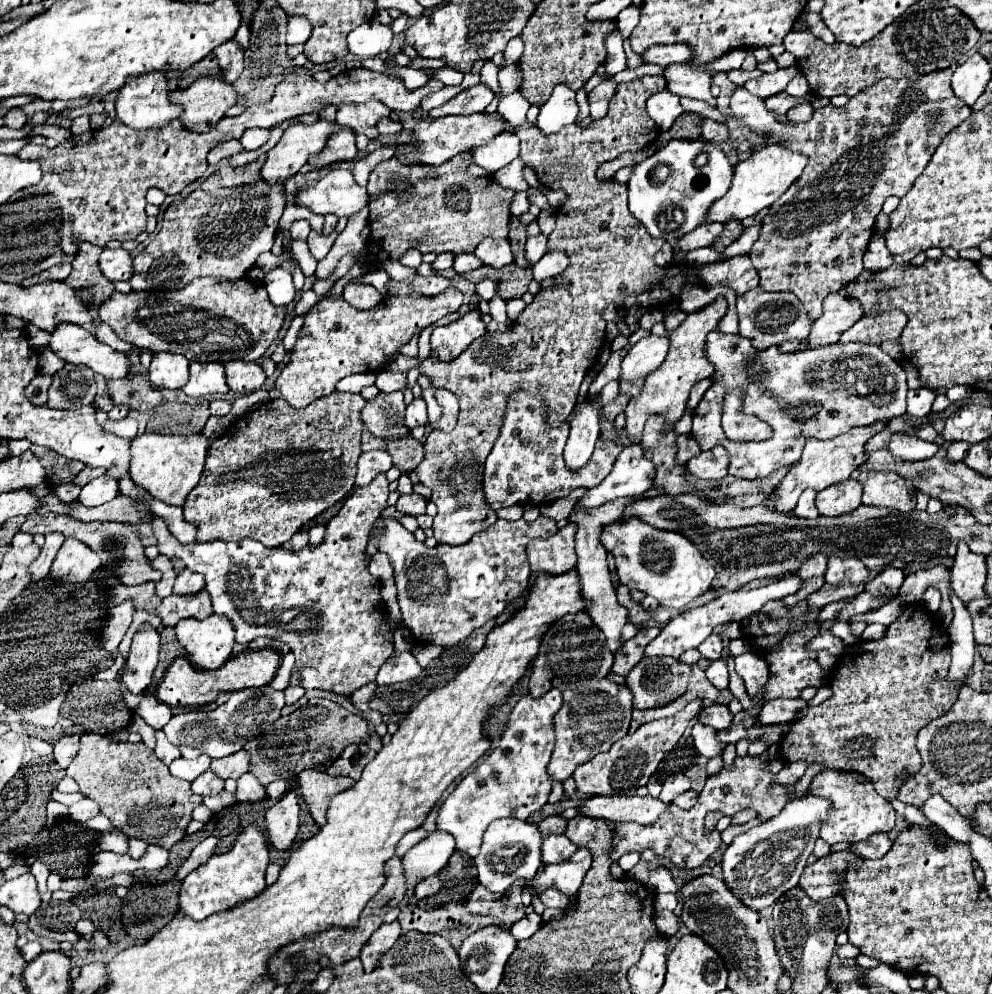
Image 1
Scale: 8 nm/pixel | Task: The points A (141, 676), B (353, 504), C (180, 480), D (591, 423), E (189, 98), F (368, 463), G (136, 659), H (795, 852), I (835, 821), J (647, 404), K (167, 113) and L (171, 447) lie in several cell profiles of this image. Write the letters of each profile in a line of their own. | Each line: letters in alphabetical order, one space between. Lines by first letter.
A G
B
C L
D
E
F
H
I
J
K

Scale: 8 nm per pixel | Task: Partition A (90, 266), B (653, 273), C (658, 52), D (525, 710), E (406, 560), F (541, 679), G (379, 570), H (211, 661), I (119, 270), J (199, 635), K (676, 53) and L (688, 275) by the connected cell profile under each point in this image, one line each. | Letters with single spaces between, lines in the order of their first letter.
A
B L
C K
D
E
F
G
H J
I

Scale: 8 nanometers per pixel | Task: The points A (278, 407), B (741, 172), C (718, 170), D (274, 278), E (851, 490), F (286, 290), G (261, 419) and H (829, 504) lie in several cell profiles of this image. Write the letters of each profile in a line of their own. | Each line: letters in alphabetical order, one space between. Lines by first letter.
A G
B
C
D F
E H

